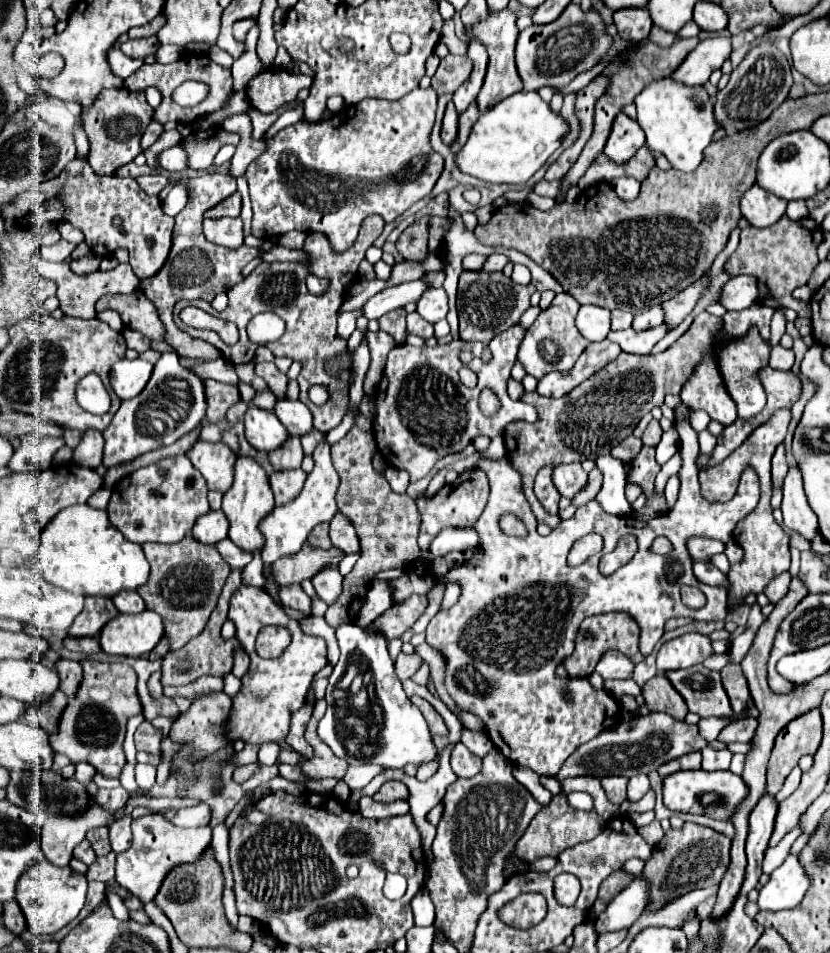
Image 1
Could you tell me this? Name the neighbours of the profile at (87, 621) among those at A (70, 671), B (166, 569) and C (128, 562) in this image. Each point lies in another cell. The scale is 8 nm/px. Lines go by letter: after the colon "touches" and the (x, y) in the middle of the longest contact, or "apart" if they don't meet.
A: apart
B: apart
C: touches (99, 595)

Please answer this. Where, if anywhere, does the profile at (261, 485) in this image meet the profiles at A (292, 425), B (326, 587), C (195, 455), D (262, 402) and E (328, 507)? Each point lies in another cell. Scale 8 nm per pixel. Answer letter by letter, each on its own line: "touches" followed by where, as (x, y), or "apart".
A: apart
B: apart
C: touches (232, 475)
D: apart
E: touches (261, 530)

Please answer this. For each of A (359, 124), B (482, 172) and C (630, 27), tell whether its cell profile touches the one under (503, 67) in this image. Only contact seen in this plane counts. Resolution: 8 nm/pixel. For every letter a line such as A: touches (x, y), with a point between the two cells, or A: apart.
A: apart
B: touches (501, 100)
C: apart

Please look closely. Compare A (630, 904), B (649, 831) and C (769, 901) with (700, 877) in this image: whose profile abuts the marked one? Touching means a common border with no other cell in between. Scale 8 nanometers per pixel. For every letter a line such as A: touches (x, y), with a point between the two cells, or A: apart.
A: touches (628, 885)
B: touches (660, 841)
C: apart

